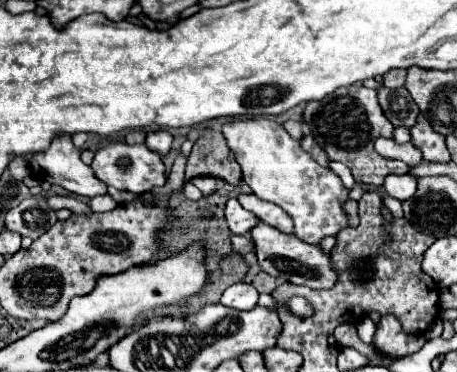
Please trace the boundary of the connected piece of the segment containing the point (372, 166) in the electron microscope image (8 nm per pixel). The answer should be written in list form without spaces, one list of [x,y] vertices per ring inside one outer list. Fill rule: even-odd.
[[[362,83],[340,87],[338,91],[326,95],[326,99],[310,101],[304,109],[304,121],[310,125],[316,143],[328,153],[328,159],[342,161],[346,167],[350,167],[356,181],[370,183],[370,187],[380,187],[386,175],[408,173],[406,163],[380,157],[374,151],[374,139],[392,137],[394,131],[392,123],[382,115],[382,109],[378,107],[374,89],[368,89]]]

